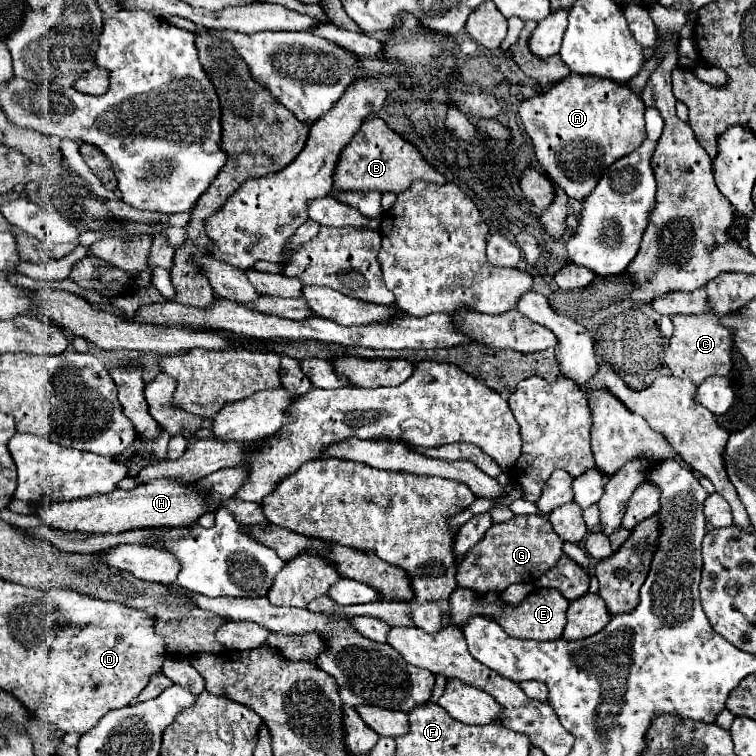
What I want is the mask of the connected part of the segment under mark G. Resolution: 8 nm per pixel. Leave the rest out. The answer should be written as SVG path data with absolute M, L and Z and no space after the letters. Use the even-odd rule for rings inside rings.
M514 516L506 524L492 524L492 528L484 534L484 538L474 544L466 558L458 564L458 586L474 590L474 594L482 596L486 592L500 592L516 582L534 582L542 574L546 574L554 564L564 556L562 540L552 530L548 516Z

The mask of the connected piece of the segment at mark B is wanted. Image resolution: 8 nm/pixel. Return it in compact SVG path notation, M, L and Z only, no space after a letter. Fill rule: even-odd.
M366 120L362 128L354 134L350 144L342 150L336 174L334 174L334 188L338 192L396 192L408 190L414 180L426 180L434 184L446 184L446 178L430 166L420 150L396 134L384 120Z

